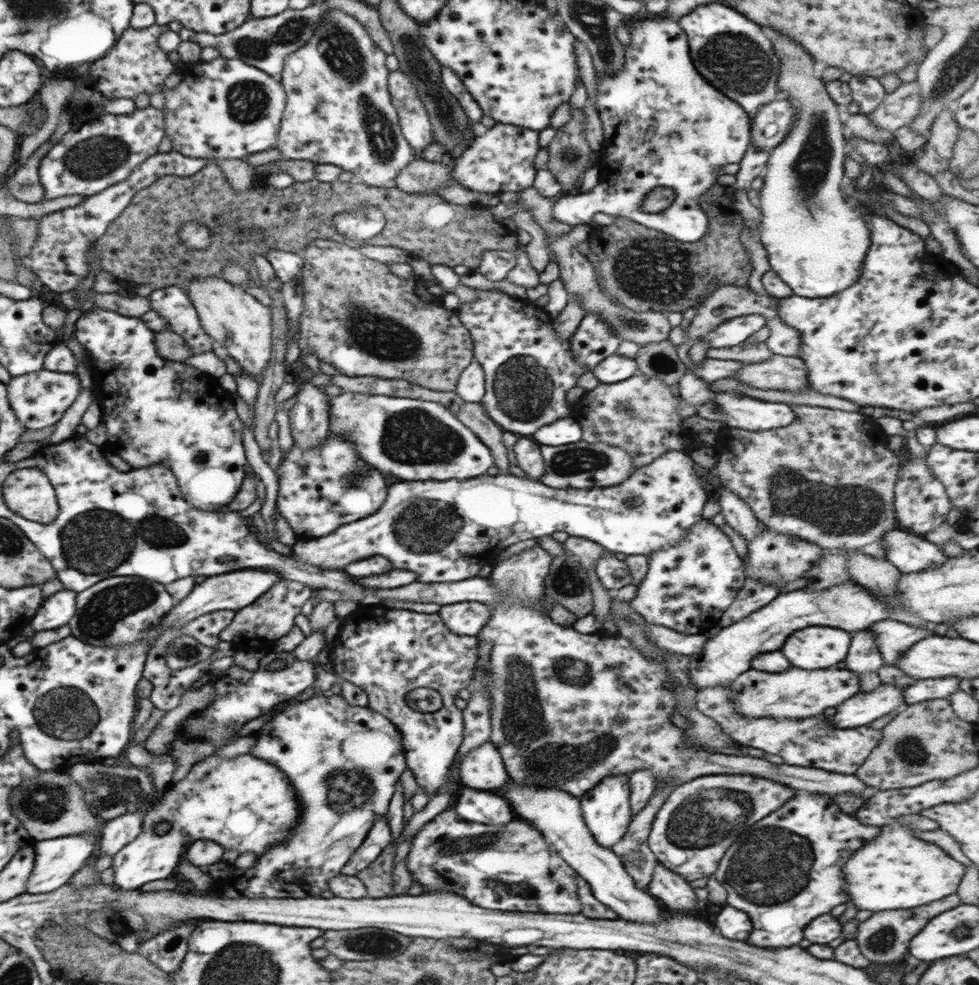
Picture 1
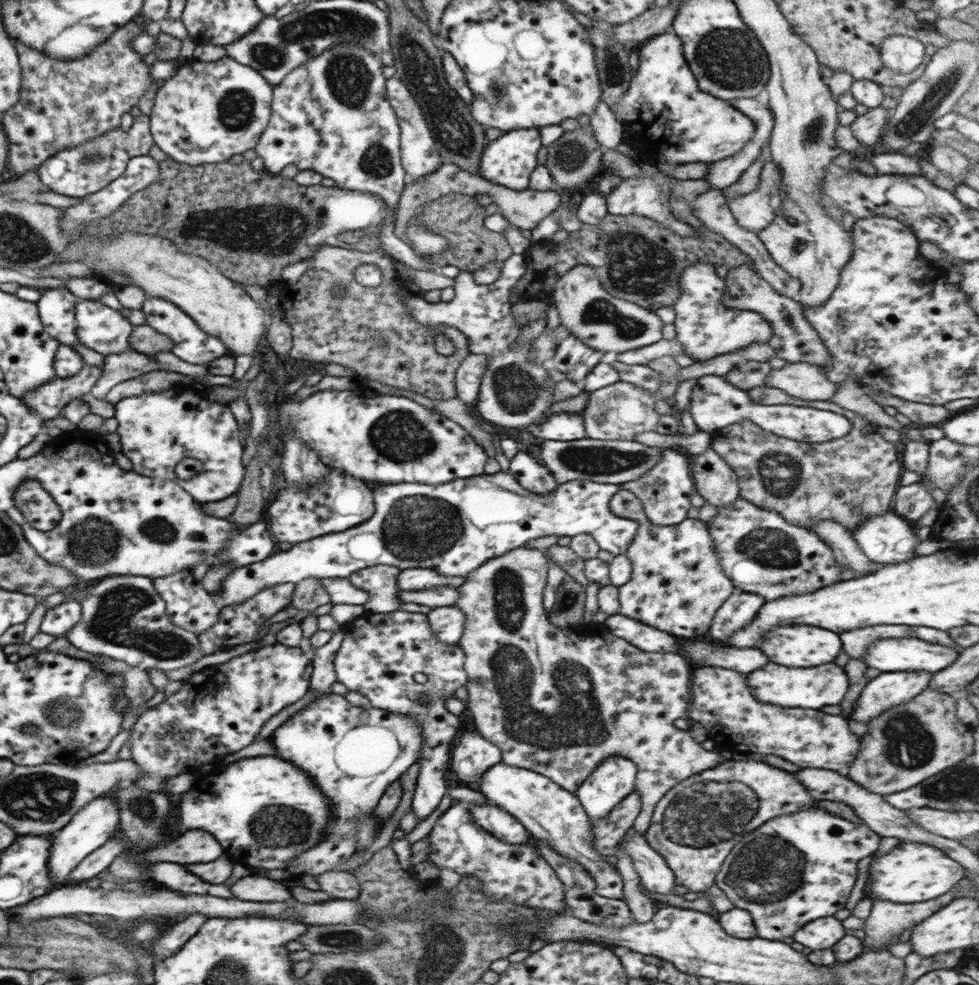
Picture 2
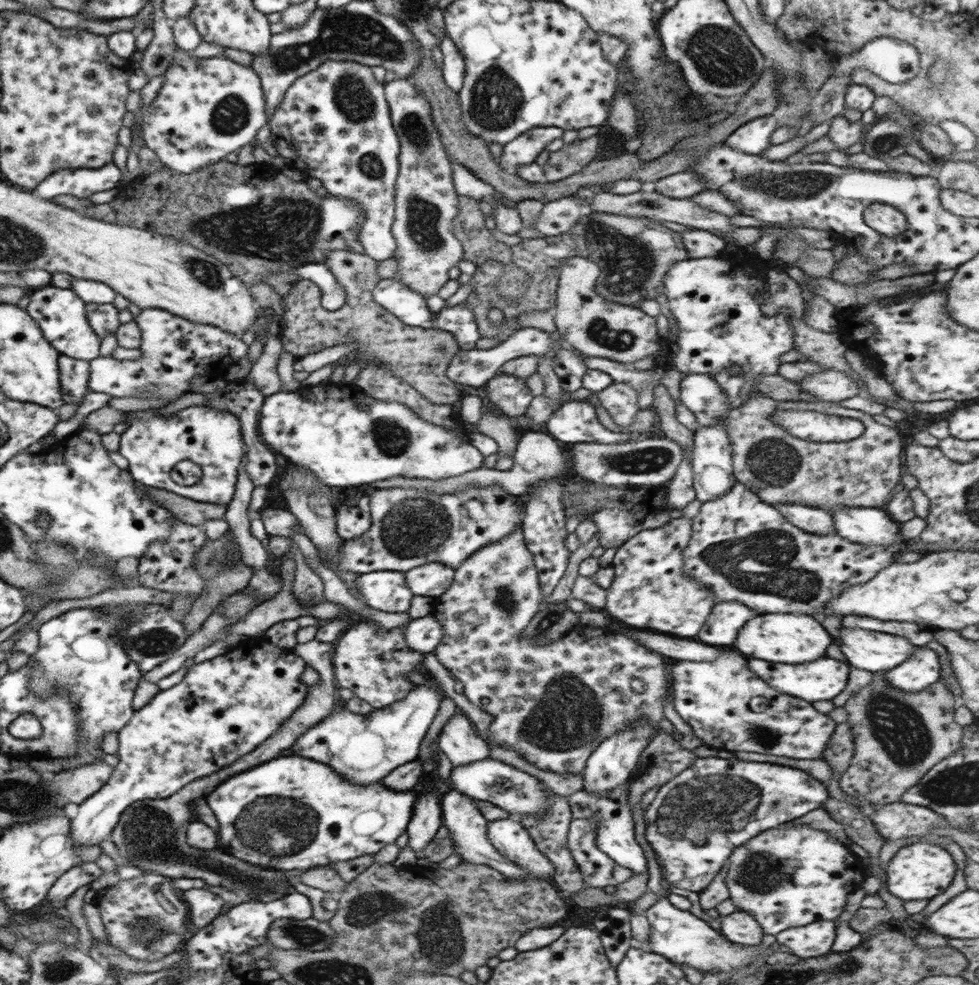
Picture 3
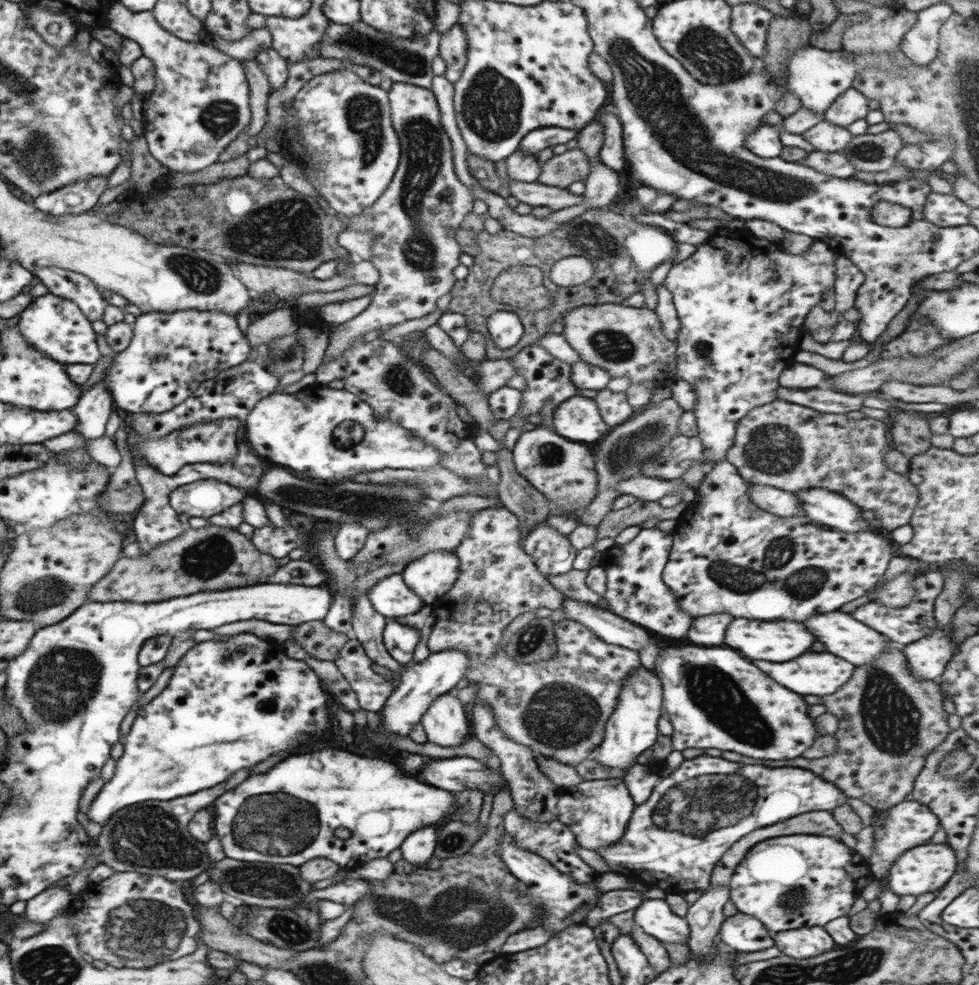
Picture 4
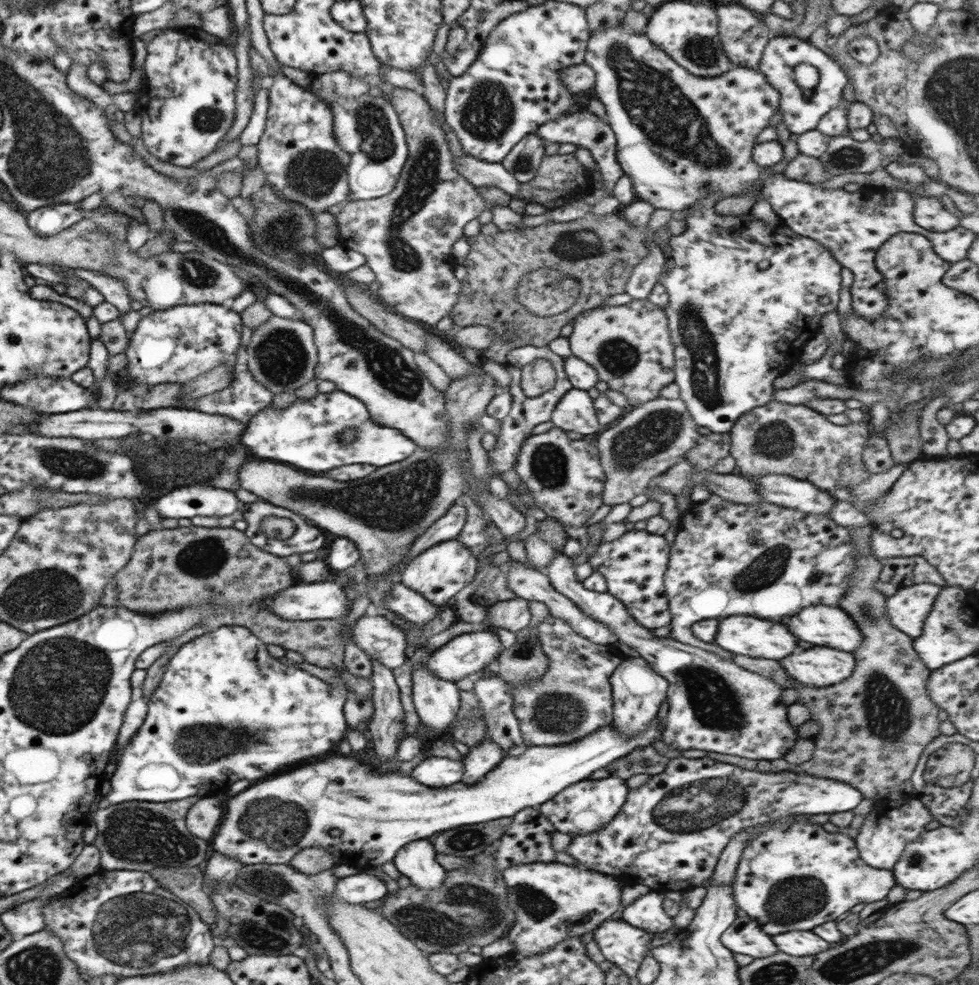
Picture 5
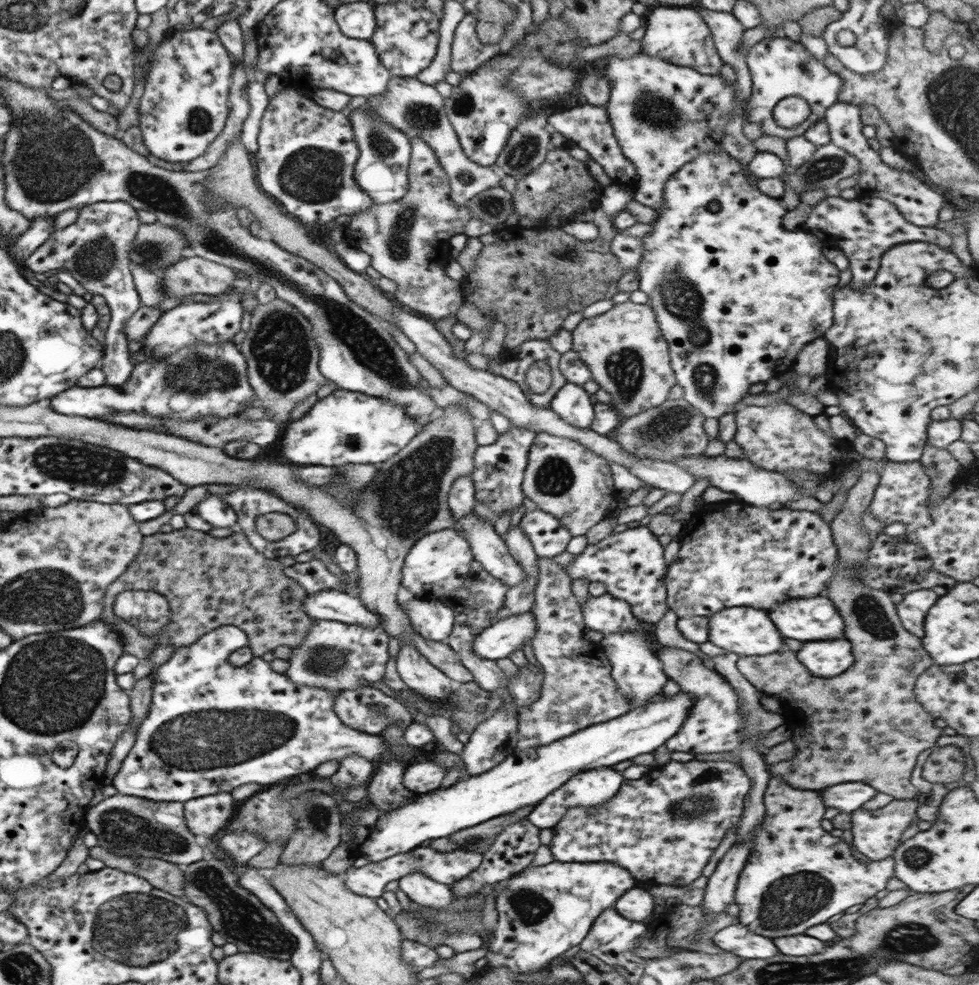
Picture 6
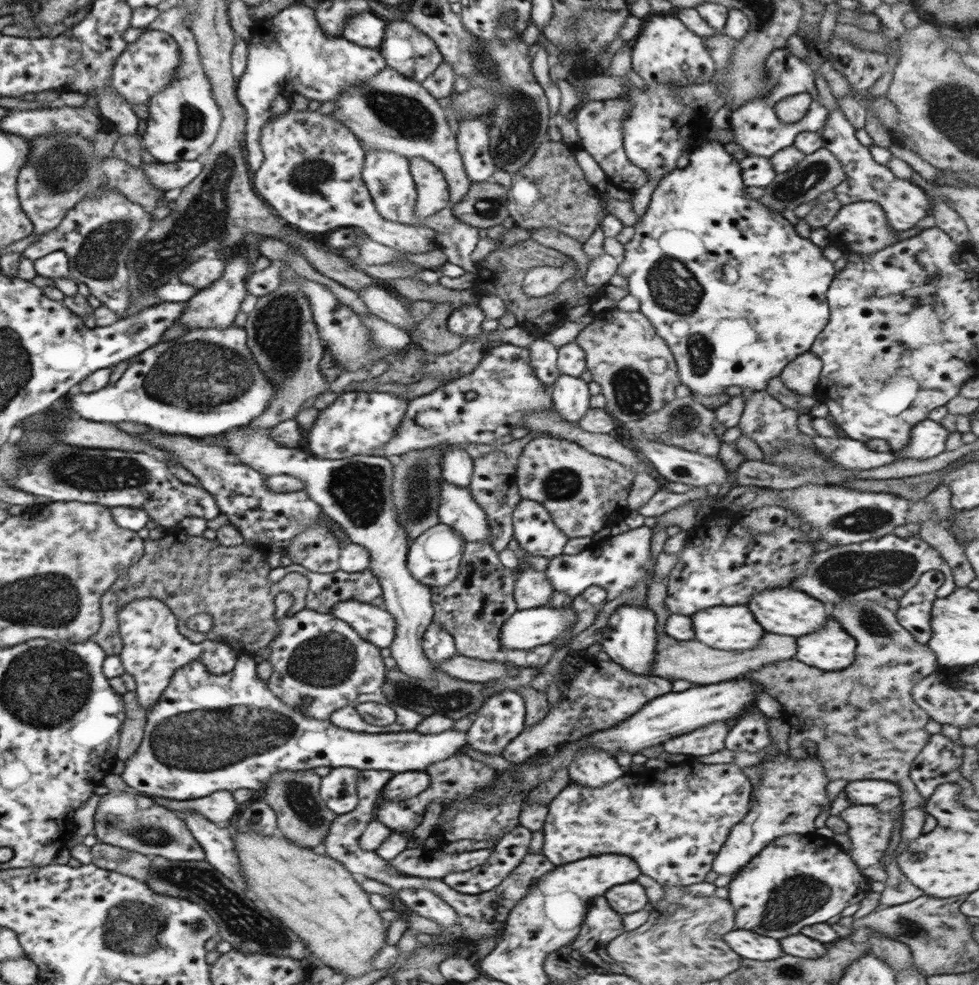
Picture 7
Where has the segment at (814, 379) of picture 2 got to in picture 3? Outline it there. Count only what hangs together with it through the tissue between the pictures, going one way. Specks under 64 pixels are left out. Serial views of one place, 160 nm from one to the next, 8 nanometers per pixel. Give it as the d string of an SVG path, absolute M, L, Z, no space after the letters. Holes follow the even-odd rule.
M838 370L820 371L820 373L804 377L796 383L804 392L815 396L816 401L826 401L837 404L840 400L847 400L858 395L858 384L846 372Z

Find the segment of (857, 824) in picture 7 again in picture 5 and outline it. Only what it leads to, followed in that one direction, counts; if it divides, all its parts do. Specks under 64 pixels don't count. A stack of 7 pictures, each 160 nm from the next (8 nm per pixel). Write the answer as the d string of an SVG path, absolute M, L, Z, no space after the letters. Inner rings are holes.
M914 797L888 802L882 810L873 810L865 816L855 839L861 860L872 868L892 871L906 845L918 840L918 836L926 831L924 826L931 820L933 818L928 808Z

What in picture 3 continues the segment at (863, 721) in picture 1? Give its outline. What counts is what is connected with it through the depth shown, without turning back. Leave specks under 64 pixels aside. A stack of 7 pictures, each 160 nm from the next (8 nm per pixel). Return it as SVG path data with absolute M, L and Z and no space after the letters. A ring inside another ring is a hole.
M920 647L896 668L886 671L891 687L904 692L918 692L940 680L940 657L934 650Z

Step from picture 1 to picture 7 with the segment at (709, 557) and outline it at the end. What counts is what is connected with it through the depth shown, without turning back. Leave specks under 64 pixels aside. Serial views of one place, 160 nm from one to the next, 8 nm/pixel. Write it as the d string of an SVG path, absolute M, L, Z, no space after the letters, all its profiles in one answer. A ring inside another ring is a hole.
M642 525L627 532L594 541L580 553L563 552L550 559L544 570L545 575L551 580L551 585L558 595L566 594L574 598L588 587L598 586L606 590L606 599L610 601L640 580L646 579L650 584L656 564L650 559L650 542L653 535L652 528Z

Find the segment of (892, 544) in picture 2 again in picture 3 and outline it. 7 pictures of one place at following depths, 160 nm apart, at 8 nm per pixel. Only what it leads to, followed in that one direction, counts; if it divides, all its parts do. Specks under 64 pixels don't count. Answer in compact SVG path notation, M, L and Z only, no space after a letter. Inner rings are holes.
M840 508L830 514L835 532L849 541L865 545L907 544L899 533L901 523L884 509Z

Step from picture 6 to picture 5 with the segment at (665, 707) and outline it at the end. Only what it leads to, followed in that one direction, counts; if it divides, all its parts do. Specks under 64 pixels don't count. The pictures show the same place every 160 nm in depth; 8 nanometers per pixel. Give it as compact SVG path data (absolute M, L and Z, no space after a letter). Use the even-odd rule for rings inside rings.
M653 718L649 727L639 735L625 737L612 724L597 728L573 743L552 746L526 747L520 756L506 756L496 765L486 778L473 785L462 781L444 788L428 788L418 784L416 780L400 774L376 774L374 768L362 766L354 758L324 755L313 760L308 766L298 766L292 772L280 774L276 778L268 778L240 792L226 804L224 814L217 833L211 840L211 853L220 852L232 860L238 860L244 865L268 863L271 865L286 865L304 848L322 848L330 852L335 863L354 865L361 868L381 868L386 862L393 861L398 850L420 838L433 838L435 834L448 831L457 826L467 824L489 823L502 817L512 817L526 808L534 812L537 806L556 796L561 790L571 784L588 779L592 772L605 768L615 760L630 754L642 746L650 746L660 738L660 720ZM337 828L341 834L332 837L329 830Z

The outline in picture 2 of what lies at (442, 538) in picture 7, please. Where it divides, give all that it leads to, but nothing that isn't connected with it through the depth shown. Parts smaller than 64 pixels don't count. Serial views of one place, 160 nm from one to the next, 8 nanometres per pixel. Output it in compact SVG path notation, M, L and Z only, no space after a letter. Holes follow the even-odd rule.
M432 567L429 569L408 568L400 571L397 585L402 591L426 590L435 588L435 586L459 587L465 580L465 576L444 576L437 573Z

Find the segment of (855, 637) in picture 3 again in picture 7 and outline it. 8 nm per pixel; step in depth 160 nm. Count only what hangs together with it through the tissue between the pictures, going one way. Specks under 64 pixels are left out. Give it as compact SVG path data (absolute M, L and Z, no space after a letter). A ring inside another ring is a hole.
M793 586L768 587L763 591L757 592L745 605L750 609L750 612L753 612L758 624L762 624L762 628L766 632L786 634L786 636L796 636L796 638L818 630L824 624L824 620L830 614L831 609L822 601L816 600L813 596L808 596L805 592L796 590Z

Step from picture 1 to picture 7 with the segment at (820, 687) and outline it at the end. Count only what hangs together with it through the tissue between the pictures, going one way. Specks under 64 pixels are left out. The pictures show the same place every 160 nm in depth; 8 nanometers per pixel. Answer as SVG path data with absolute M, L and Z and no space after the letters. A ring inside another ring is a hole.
M828 617L818 632L798 638L796 660L826 672L841 671L854 662L855 649L854 637L844 632L834 618Z

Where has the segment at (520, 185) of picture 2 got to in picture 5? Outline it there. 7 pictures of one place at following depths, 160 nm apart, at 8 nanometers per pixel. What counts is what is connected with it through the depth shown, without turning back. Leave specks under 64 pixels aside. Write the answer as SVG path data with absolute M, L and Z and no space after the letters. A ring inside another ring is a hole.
M582 108L581 111L558 117L555 121L545 122L541 127L538 127L536 133L540 135L540 138L543 138L546 144L553 142L562 144L564 142L590 150L602 172L602 179L606 181L604 185L607 190L613 190L616 181L625 176L616 156L617 140L611 126L607 122L603 122L599 116L592 114L588 108Z

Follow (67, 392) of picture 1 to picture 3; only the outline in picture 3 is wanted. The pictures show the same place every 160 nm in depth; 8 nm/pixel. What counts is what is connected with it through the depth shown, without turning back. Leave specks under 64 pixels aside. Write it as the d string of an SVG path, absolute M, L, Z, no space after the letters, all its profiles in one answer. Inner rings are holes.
M161 308L141 309L134 321L141 332L141 357L138 360L115 360L114 357L99 356L90 361L89 392L98 392L109 398L168 398L169 401L176 401L193 391L190 380L198 375L212 376L226 370L246 357L249 351L249 346L234 333L211 324L186 320Z

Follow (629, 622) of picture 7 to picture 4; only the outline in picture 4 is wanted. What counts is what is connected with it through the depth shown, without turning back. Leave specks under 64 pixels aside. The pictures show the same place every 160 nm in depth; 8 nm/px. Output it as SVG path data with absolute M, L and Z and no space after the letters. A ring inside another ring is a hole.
M643 665L638 667L620 689L617 707L606 721L603 741L594 751L591 762L598 762L604 767L613 769L630 768L631 762L644 750L650 748L660 735L657 722L662 707L662 681L655 672L646 669Z

